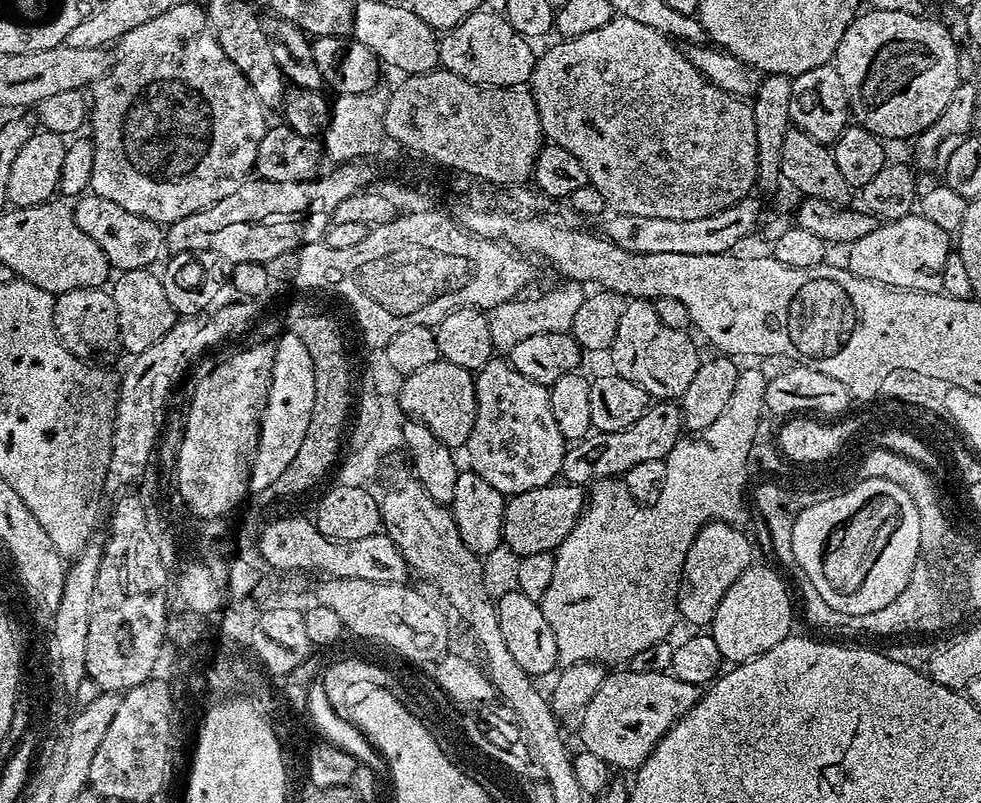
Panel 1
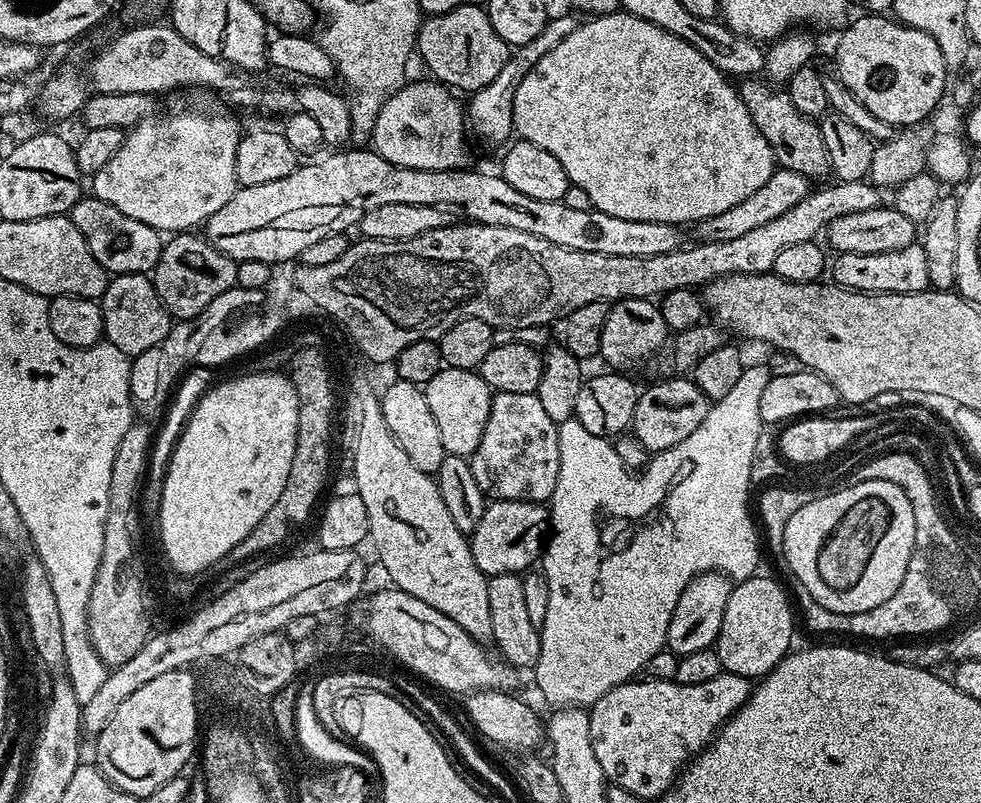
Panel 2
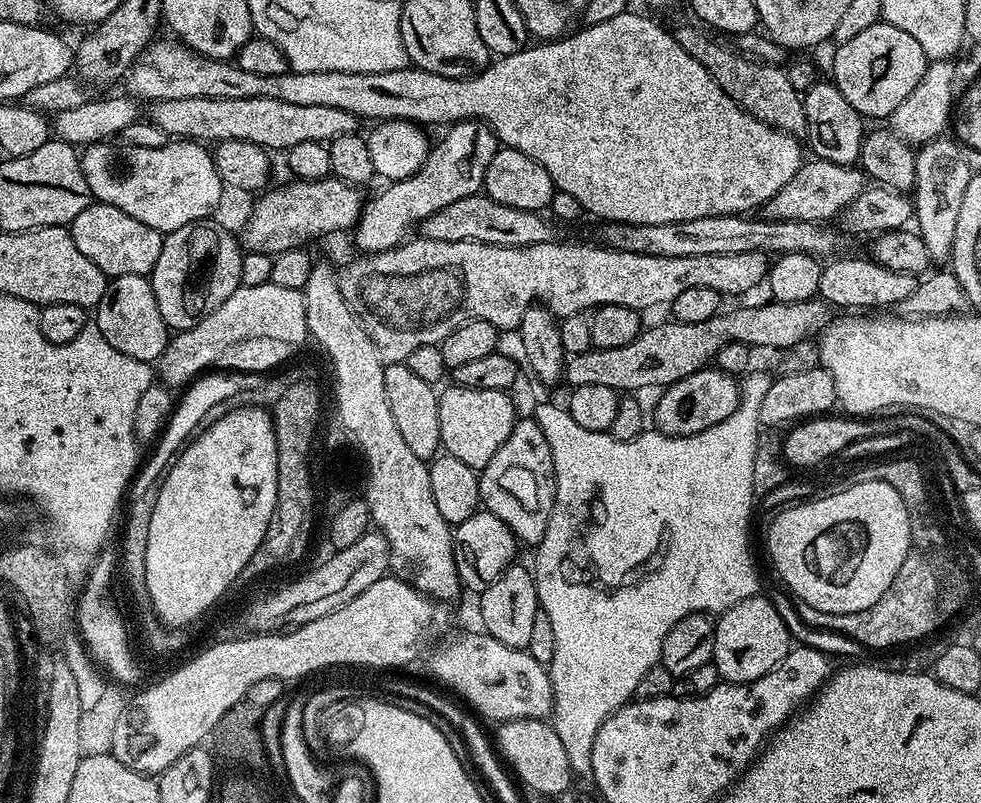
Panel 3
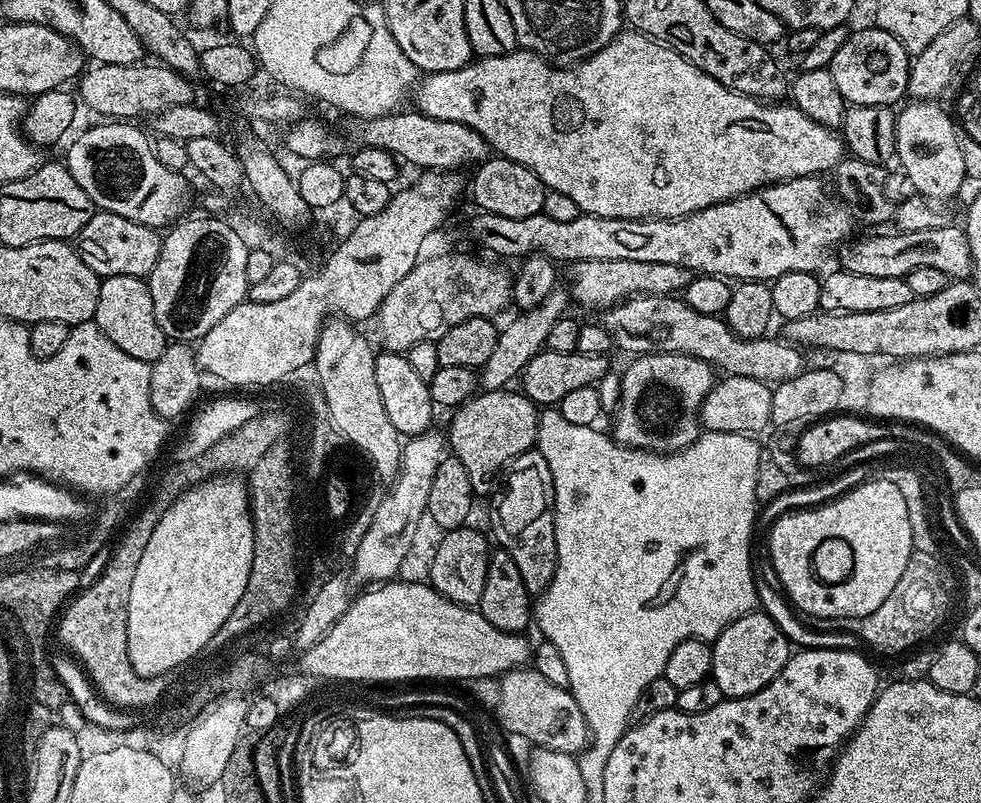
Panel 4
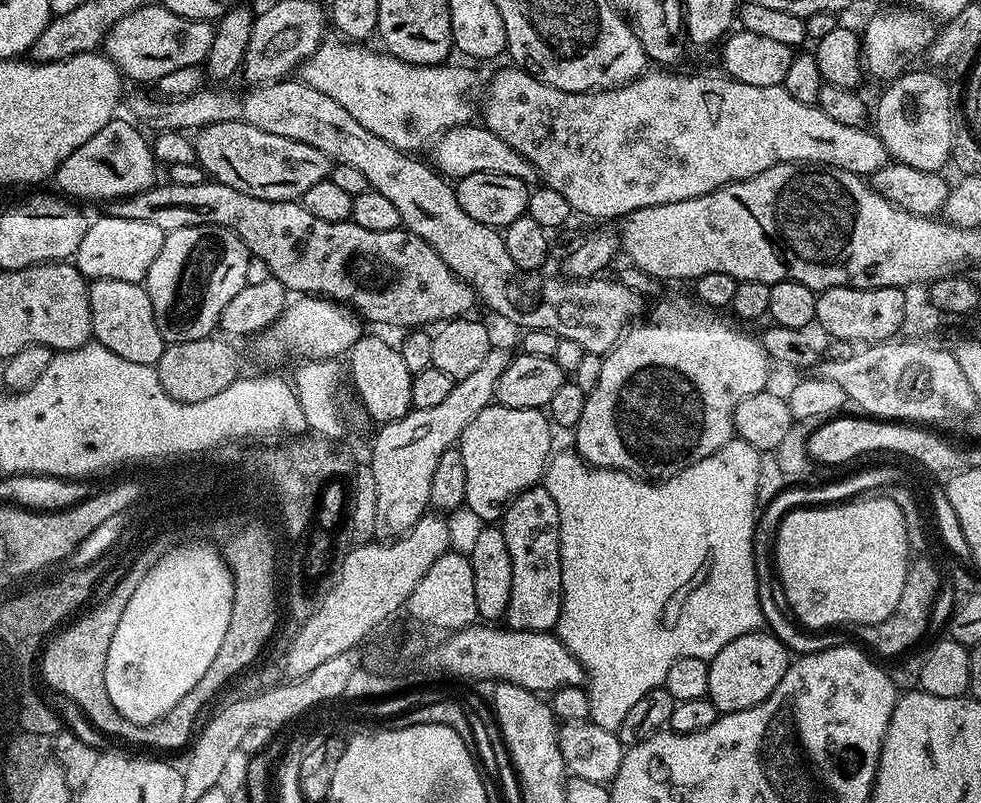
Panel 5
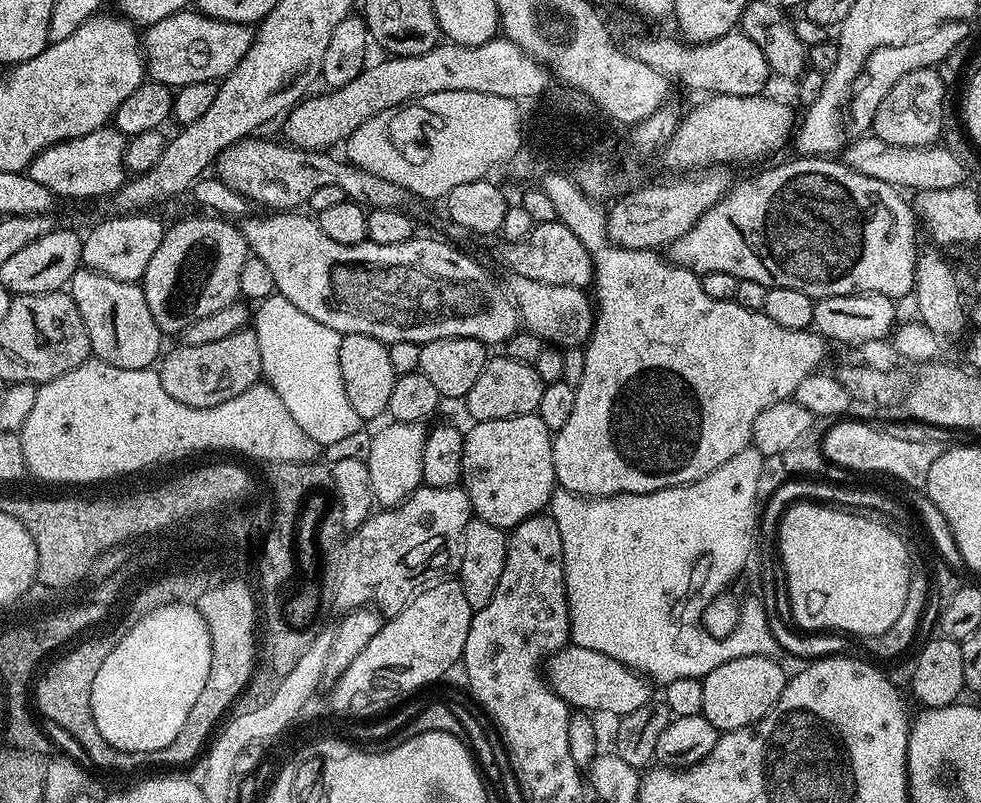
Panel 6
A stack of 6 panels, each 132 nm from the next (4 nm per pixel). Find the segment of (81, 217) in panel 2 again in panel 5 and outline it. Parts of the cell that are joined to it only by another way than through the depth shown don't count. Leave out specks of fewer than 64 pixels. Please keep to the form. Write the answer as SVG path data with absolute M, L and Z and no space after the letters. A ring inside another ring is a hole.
M101 214L96 221L93 219L89 223L86 234L82 234L74 263L89 281L117 280L139 284L147 281L150 266L154 266L154 258L158 258L162 251L165 235L158 226L141 222L139 218L114 218Z

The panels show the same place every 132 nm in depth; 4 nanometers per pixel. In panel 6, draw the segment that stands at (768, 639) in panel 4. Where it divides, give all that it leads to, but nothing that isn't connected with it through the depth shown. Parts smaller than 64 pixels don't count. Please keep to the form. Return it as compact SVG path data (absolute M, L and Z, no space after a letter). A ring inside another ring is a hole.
M747 656L722 666L714 666L710 674L703 676L702 715L714 725L717 732L733 732L739 728L749 728L758 722L782 698L782 690L788 685L789 677L784 676L784 668L779 659L771 656Z

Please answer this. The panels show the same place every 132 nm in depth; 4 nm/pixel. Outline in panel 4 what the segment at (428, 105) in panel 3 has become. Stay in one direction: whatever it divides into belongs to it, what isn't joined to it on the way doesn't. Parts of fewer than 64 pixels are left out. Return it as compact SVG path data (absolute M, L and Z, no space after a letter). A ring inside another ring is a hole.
M631 30L620 31L610 43L602 46L602 50L571 66L553 66L535 52L517 50L505 56L485 56L458 70L430 72L417 83L414 100L415 96L415 111L430 118L442 118L442 122L462 122L470 126L470 130L482 134L493 153L508 156L514 162L526 166L526 170L530 170L543 182L547 191L567 194L569 198L574 198L574 202L578 202L581 213L602 218L677 220L680 216L689 216L715 204L746 196L749 192L764 188L768 184L780 184L783 180L793 180L799 176L831 173L846 156L845 143L833 129L806 118L806 114L802 114L802 110L798 110L791 103L765 102L755 100L752 96L738 94L722 86L722 82L710 78L710 74L682 58L682 54L678 54L668 45L659 44L657 40L643 36L641 32Z

